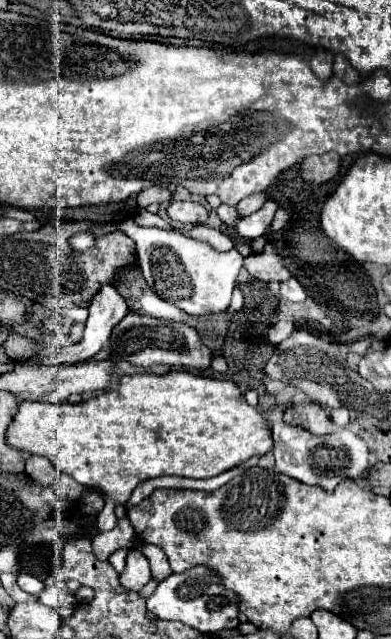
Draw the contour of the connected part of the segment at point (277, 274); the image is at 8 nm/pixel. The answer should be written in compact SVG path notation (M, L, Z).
M268 241L262 249L262 253L256 253L252 257L244 259L244 269L260 281L286 281L290 279L290 271L284 267L278 251L272 247L272 243Z

